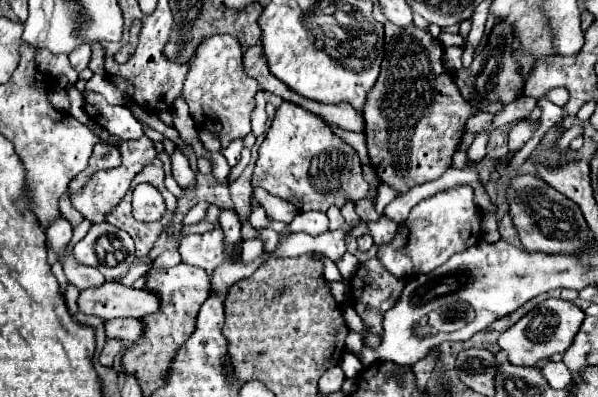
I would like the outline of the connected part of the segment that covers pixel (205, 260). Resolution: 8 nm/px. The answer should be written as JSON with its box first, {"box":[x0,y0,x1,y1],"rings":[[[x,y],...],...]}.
{"box":[179,227,233,277],"rings":[[[215,227],[203,235],[187,235],[179,243],[183,263],[203,267],[211,277],[221,263],[231,263],[233,255],[225,251],[225,235],[221,227]]]}

